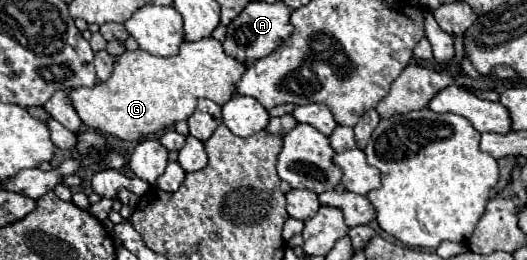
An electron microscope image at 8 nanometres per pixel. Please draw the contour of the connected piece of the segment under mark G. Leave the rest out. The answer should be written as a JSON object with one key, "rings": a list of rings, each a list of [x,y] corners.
{"rings":[[[213,37],[183,43],[175,57],[155,57],[143,49],[125,51],[117,57],[113,75],[105,83],[97,83],[91,89],[73,89],[71,101],[87,127],[125,141],[139,141],[175,125],[177,121],[189,119],[201,97],[219,105],[237,97],[235,83],[239,83],[247,67],[249,63],[231,59],[231,55],[223,51],[223,43]]]}

